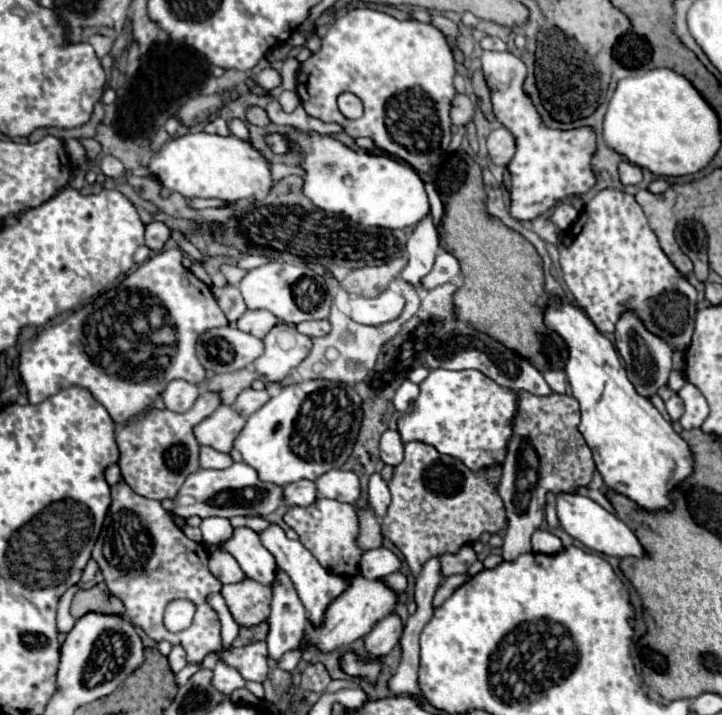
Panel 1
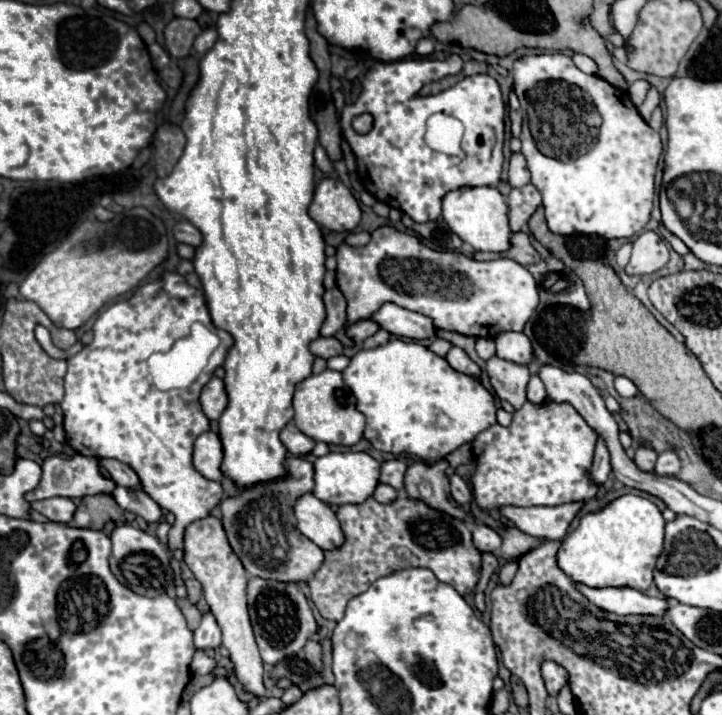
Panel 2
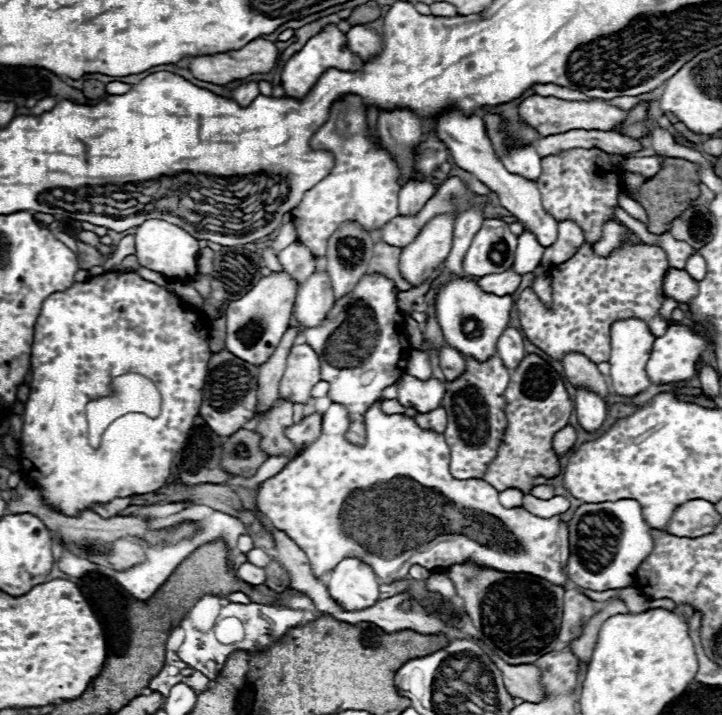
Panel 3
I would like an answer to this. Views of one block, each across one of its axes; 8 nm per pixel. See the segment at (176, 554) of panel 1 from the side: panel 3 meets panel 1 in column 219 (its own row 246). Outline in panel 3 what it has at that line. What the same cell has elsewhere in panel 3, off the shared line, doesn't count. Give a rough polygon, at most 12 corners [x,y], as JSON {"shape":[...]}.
{"shape":[[588,242],[548,268],[552,310],[526,288],[524,336],[554,360],[610,358],[610,326],[654,338],[668,268],[660,246]]}

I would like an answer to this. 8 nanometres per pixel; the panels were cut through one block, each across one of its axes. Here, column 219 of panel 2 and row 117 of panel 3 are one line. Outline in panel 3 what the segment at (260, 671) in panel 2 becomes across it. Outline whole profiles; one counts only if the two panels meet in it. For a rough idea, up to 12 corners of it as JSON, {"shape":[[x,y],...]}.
{"shape":[[528,96],[520,120],[540,136],[610,130],[628,110]]}

